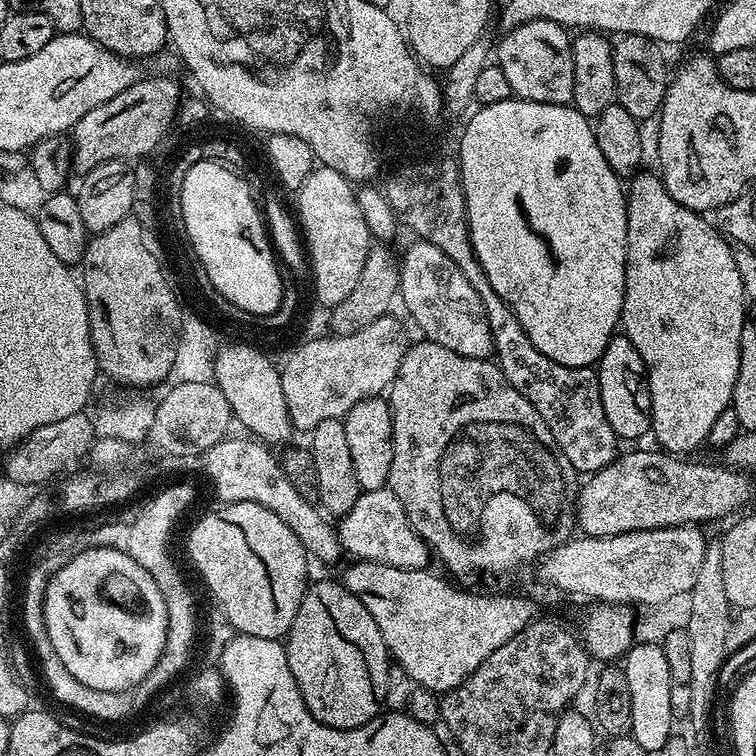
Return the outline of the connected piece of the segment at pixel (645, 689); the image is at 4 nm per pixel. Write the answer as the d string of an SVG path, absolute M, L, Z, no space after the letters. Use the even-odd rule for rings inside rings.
M636 642L624 653L622 667L626 674L626 683L630 686L630 702L634 709L634 722L630 734L634 738L634 742L638 742L638 746L642 746L642 750L646 750L649 754L655 754L666 743L666 738L674 735L674 728L672 728L674 717L670 710L672 679L670 678L670 665L666 662L666 654L659 644Z

